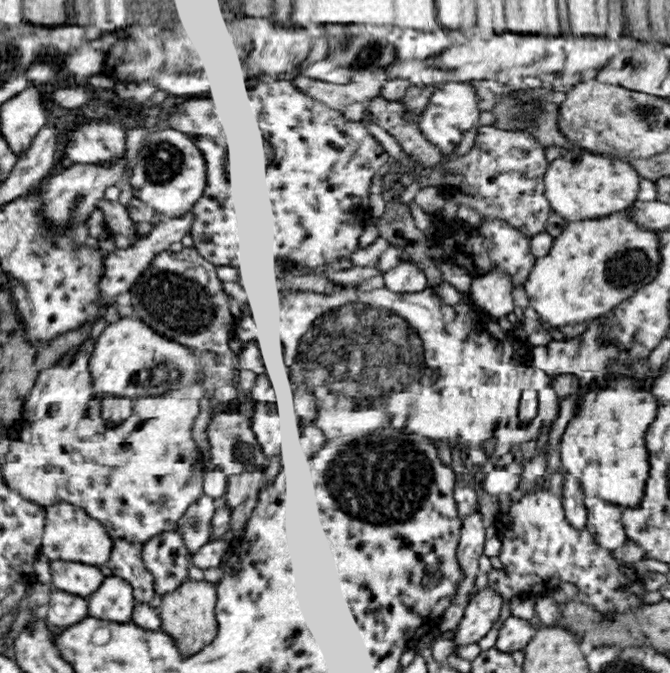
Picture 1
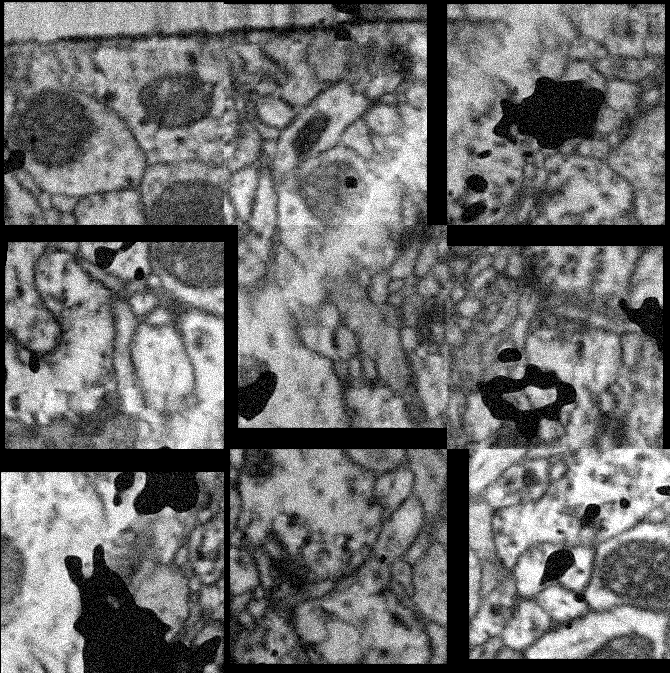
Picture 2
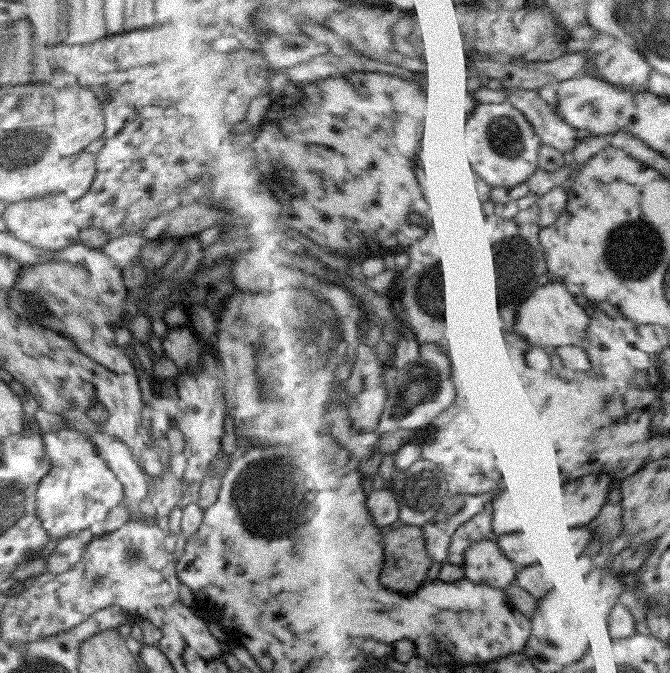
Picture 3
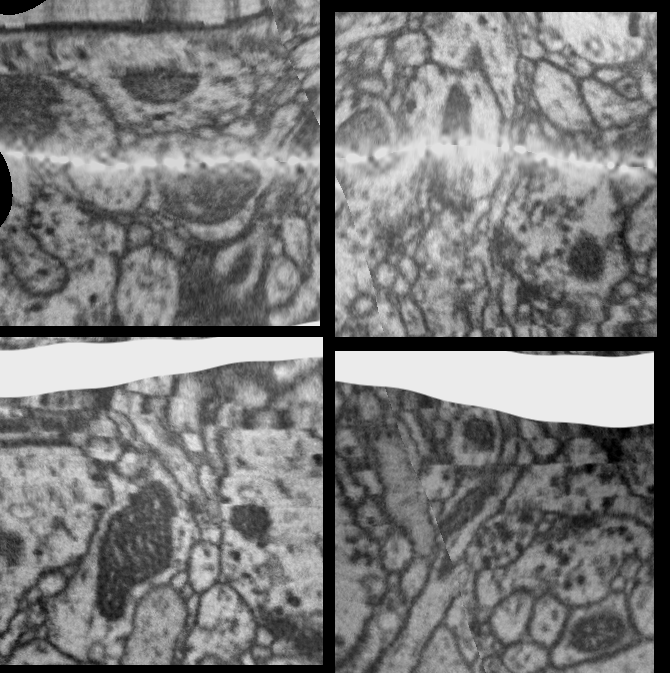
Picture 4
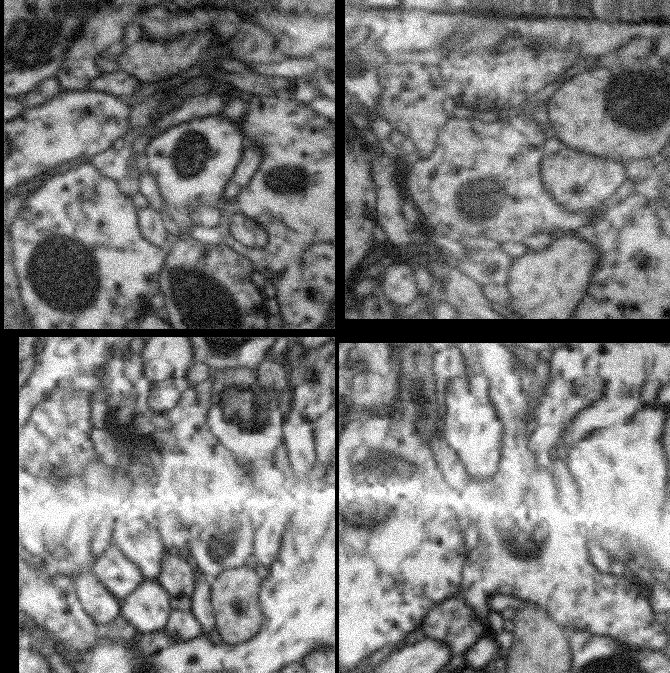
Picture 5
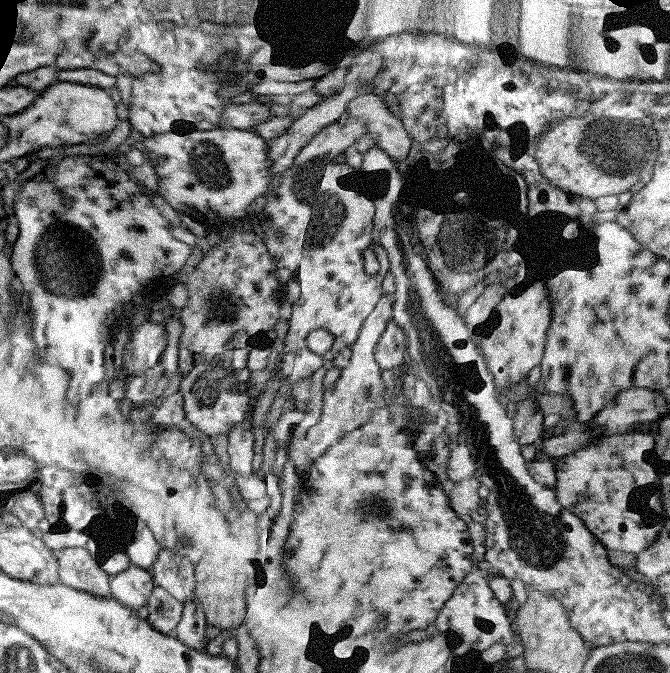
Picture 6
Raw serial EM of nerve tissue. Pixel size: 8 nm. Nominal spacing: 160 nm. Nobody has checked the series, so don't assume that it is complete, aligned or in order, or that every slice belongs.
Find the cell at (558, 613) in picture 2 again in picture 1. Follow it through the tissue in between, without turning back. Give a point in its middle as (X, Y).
(113, 603)

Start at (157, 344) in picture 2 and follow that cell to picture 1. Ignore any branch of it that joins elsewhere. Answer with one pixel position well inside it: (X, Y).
(594, 265)

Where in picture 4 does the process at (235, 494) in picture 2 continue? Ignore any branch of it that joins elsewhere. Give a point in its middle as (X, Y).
(206, 565)

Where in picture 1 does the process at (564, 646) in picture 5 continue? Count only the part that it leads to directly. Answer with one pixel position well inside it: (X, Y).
(552, 665)

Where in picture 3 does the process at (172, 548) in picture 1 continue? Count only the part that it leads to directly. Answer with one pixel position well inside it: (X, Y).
(458, 510)

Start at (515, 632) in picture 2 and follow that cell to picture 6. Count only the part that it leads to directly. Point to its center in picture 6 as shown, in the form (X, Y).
(164, 611)

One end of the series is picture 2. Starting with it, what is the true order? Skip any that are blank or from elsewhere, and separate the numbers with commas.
2, 4, 6, 5, 3, 1

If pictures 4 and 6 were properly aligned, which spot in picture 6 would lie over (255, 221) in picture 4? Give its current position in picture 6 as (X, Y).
(426, 288)

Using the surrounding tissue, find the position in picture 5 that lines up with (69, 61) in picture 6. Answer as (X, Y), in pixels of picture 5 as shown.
(79, 64)

